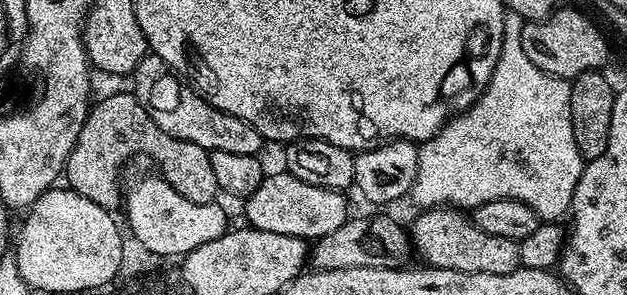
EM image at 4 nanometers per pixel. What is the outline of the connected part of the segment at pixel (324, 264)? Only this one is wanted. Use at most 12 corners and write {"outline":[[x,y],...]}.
{"outline":[[348,217],[314,239],[309,262],[404,269],[408,231],[391,218]]}

